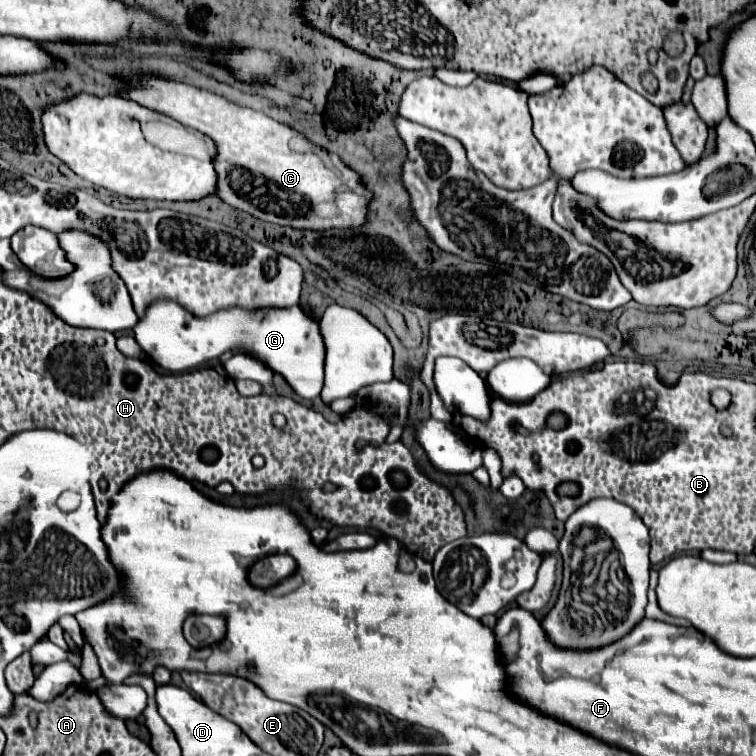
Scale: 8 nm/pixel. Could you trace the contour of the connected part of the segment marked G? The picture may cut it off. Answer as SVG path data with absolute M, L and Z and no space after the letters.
M154 301L146 315L134 327L134 339L144 353L162 369L180 373L202 365L202 361L218 359L222 353L242 347L250 349L272 371L280 373L296 395L302 399L316 399L324 381L324 343L320 337L320 325L306 315L298 305L290 309L226 309L208 317L194 317L174 301Z

